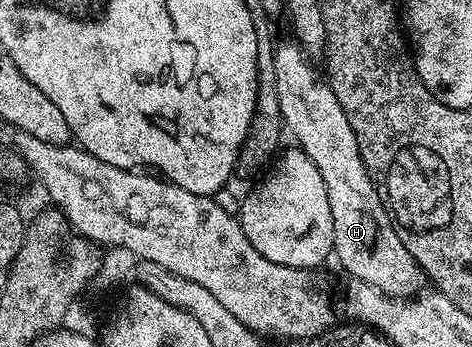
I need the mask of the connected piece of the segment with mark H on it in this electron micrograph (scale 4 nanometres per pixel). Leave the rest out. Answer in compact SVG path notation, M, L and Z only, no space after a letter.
M281 40L277 44L274 71L283 128L292 132L296 140L293 142L316 164L322 183L326 183L330 216L334 219L332 251L335 260L340 260L349 278L366 283L388 297L417 296L426 285L424 272L410 251L406 251L402 239L398 239L398 231L384 206L381 190L368 173L354 127L350 127L342 103L338 103L321 70L319 73L311 64L315 65L295 40Z

